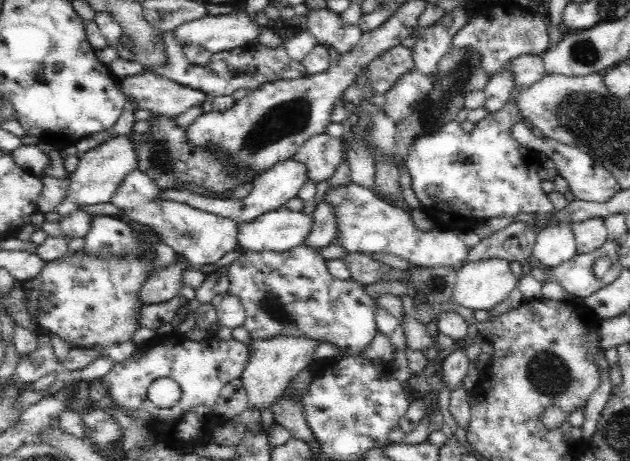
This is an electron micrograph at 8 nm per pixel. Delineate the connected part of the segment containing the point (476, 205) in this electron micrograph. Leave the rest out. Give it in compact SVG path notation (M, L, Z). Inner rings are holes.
M542 54L518 55L510 59L507 64L513 74L513 89L509 93L507 103L498 112L487 114L484 119L474 124L473 130L469 133L461 128L456 119L443 123L437 131L419 135L407 151L405 160L408 172L404 178L408 196L413 202L418 201L421 204L420 209L431 216L437 227L452 232L472 230L493 218L513 218L512 223L530 222L536 215L554 212L549 195L543 191L540 177L535 170L540 166L542 158L517 142L511 135L511 127L522 119L522 114L518 111L517 95L537 83L546 74L543 56Z

